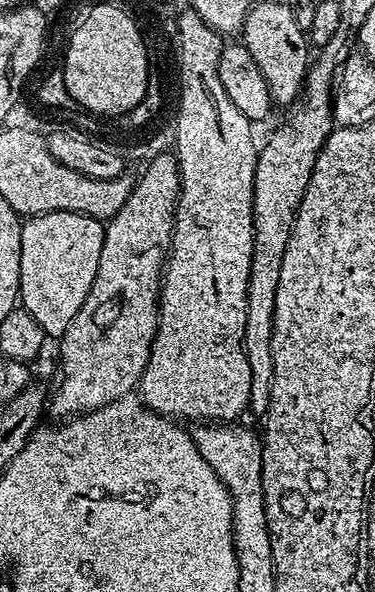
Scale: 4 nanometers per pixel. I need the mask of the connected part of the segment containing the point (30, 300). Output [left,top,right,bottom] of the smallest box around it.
[18,211,105,338]

